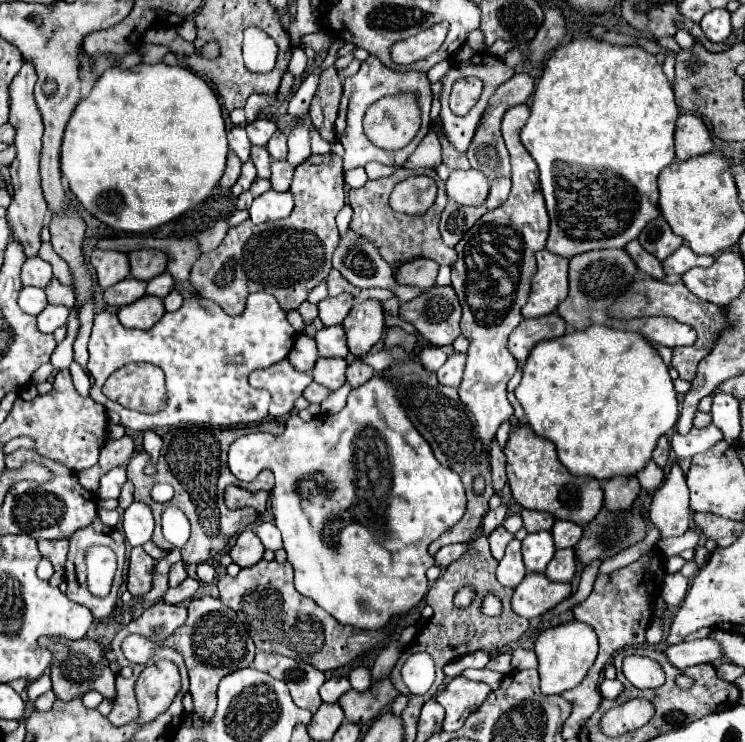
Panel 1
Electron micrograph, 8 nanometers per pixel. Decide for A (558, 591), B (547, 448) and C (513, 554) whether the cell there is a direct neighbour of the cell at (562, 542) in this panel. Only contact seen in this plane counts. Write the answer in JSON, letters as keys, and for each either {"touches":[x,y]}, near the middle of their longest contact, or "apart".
{"A":"apart","B":{"touches":[570,521]},"C":"apart"}

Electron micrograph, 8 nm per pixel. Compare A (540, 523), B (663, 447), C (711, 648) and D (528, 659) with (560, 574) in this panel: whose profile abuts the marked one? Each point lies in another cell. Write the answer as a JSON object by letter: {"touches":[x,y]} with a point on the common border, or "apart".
{"A":"apart","B":"apart","C":"apart","D":"apart"}

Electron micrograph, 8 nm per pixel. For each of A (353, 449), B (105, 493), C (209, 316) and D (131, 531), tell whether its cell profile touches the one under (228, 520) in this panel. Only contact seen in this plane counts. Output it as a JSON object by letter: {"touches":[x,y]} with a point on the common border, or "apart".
{"A":{"touches":[260,471]},"B":{"touches":[126,472]},"C":{"touches":[218,426]},"D":{"touches":[149,506]}}

